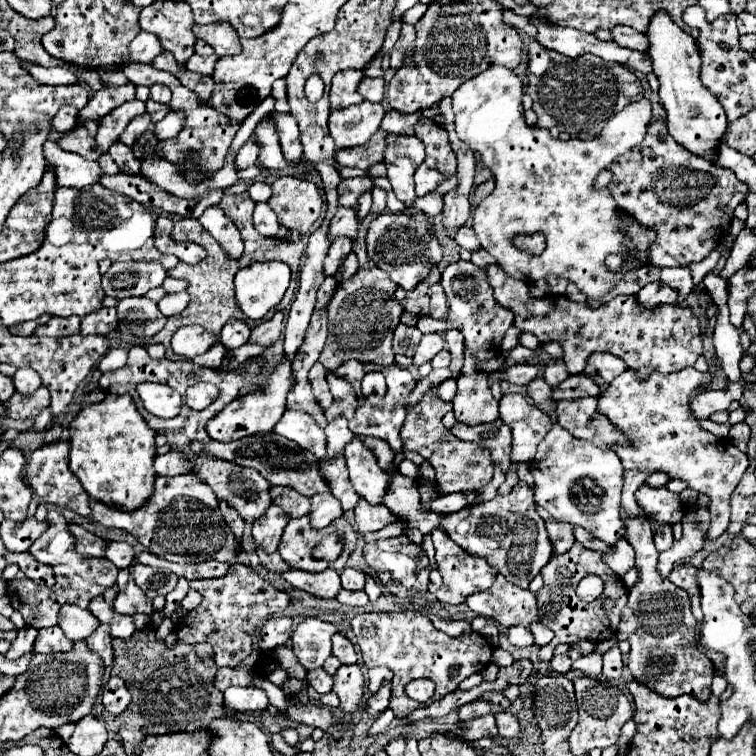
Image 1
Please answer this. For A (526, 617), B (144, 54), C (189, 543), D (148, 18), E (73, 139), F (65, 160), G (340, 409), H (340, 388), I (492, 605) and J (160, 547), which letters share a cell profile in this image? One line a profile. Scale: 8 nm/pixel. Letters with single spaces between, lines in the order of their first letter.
A I
B
C J
D
E
F
G H

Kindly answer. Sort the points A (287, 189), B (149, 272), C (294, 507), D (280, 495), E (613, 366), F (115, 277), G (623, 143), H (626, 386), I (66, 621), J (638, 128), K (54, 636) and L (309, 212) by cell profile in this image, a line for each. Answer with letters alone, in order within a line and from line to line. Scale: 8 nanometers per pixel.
A L
B F
C D
E
G J
H
I
K

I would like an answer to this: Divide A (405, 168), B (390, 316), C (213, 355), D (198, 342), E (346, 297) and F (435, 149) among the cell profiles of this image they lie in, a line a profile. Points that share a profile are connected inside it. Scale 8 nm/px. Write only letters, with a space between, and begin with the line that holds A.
A
B E
C
D
F

